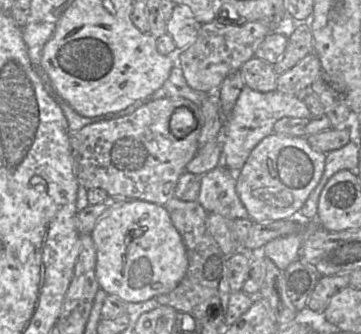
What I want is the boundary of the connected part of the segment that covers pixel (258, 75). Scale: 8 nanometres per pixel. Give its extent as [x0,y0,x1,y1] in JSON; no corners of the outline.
[239,57,278,91]

